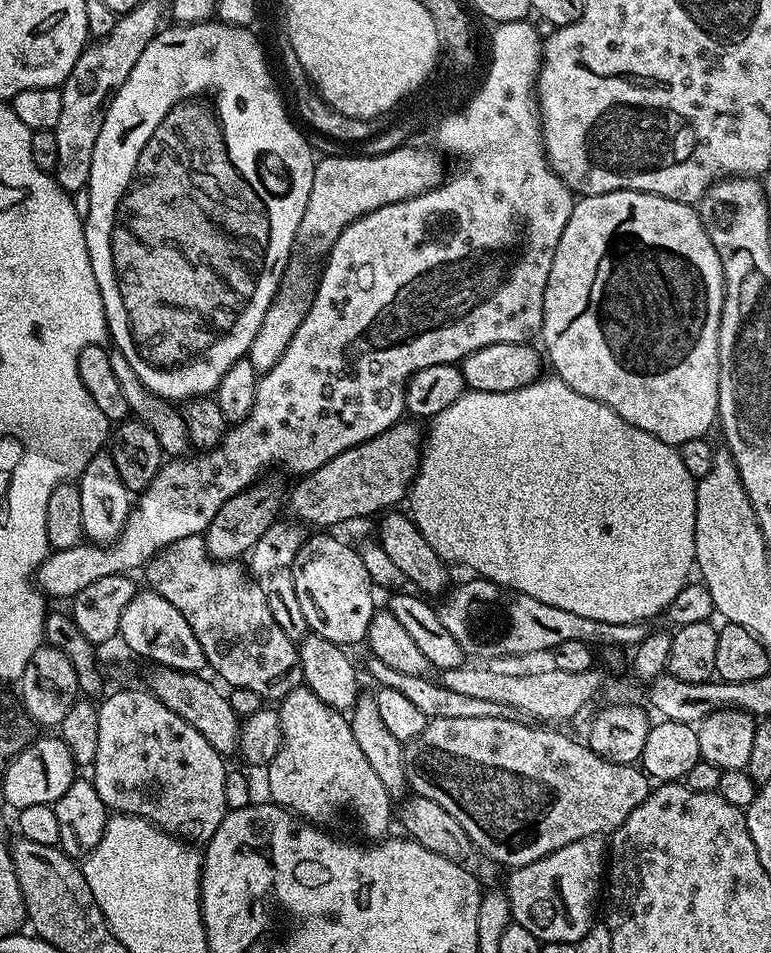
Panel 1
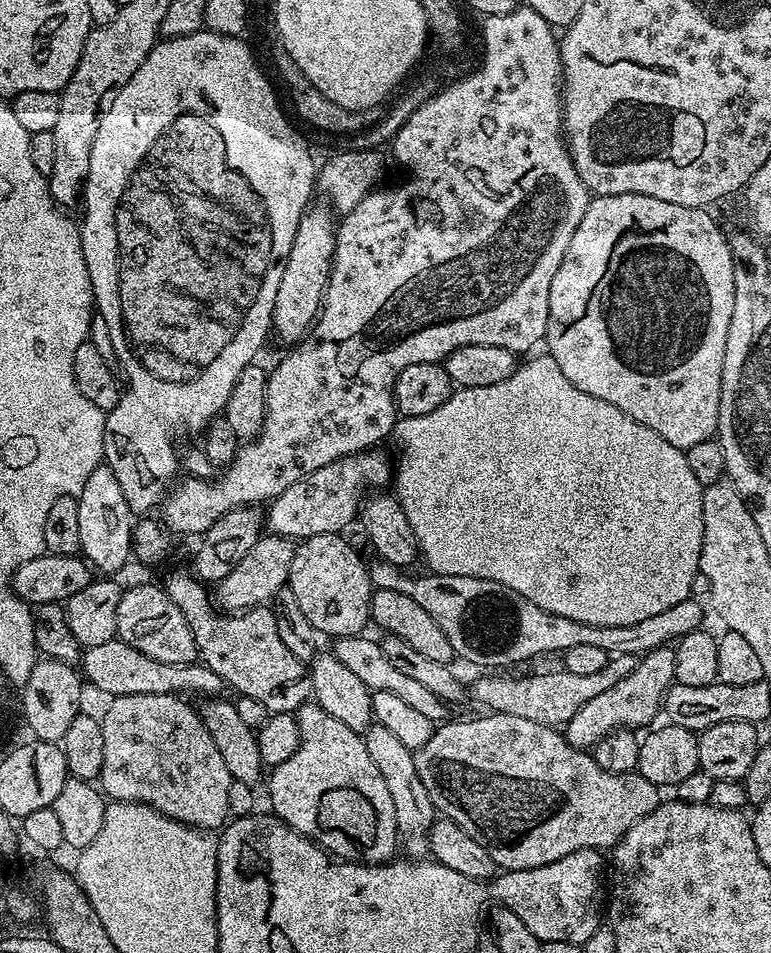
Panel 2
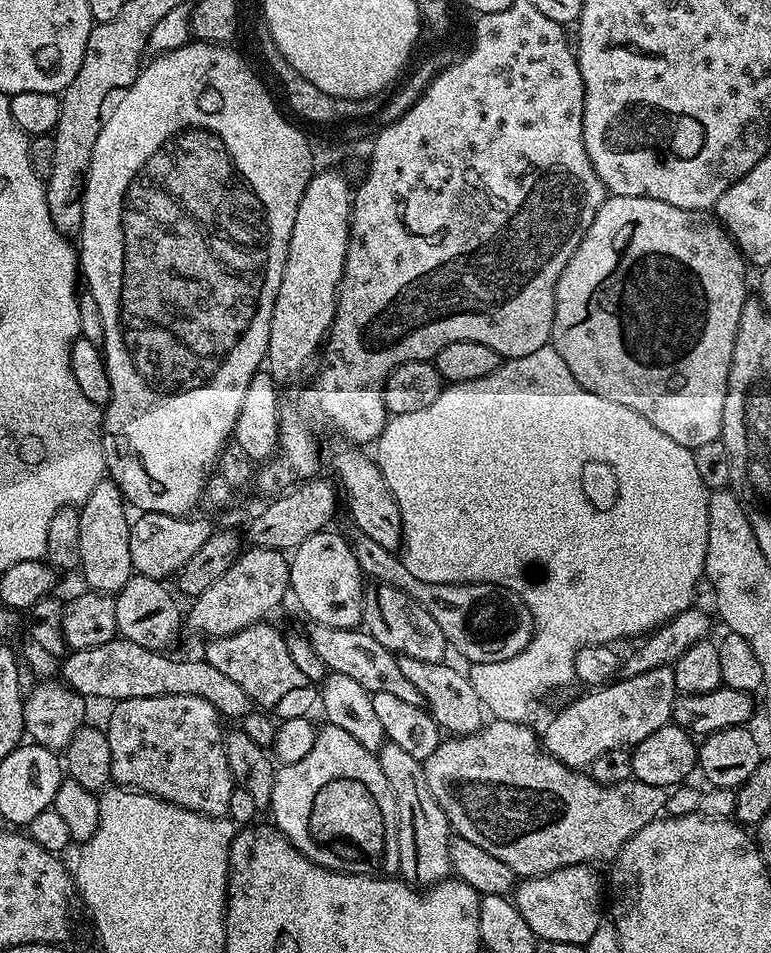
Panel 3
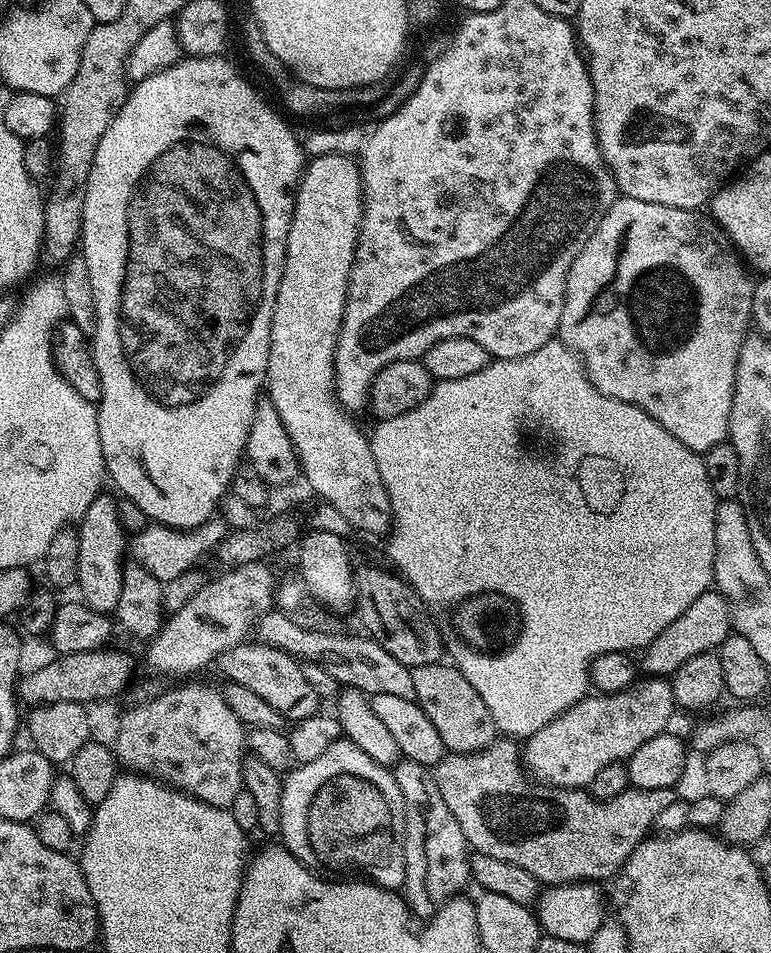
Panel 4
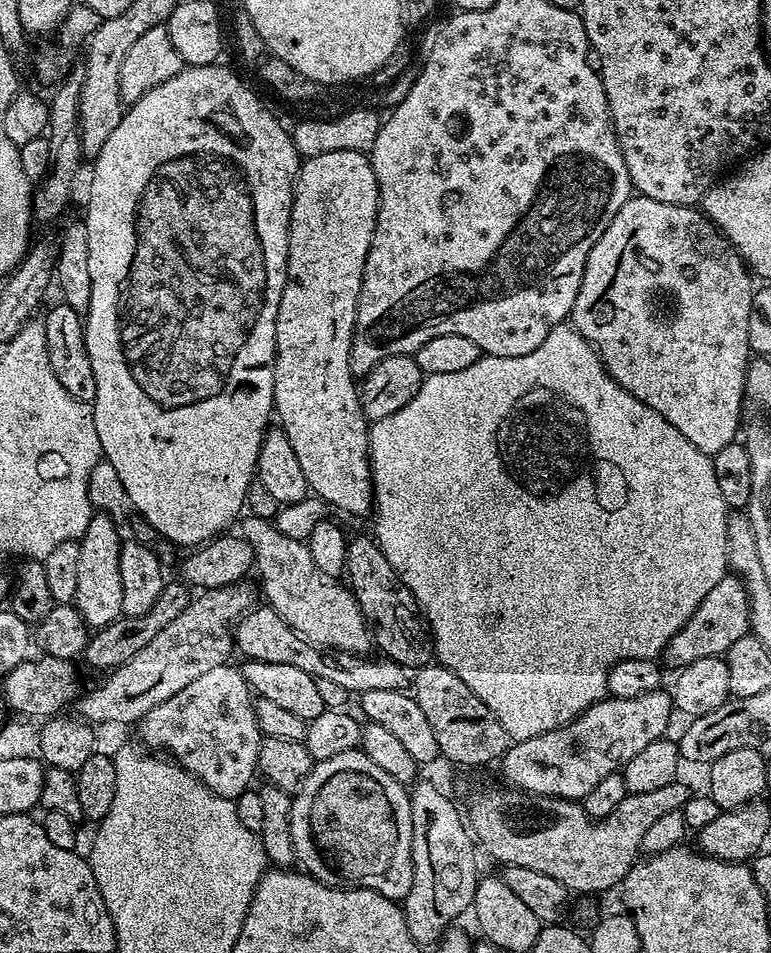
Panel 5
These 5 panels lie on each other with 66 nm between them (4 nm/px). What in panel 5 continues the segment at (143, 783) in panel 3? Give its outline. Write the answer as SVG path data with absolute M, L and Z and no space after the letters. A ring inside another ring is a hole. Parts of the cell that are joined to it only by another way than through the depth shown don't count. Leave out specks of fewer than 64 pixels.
M231 663L214 666L214 670L201 674L190 686L178 690L174 698L166 698L162 706L154 706L150 714L146 714L138 722L140 728L139 743L145 749L167 754L181 764L194 778L204 783L215 796L225 796L227 800L235 800L249 791L252 775L257 775L258 750L262 735L256 721L254 693L239 667L232 668Z

